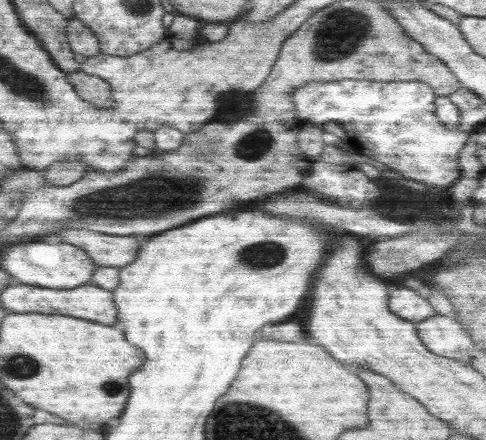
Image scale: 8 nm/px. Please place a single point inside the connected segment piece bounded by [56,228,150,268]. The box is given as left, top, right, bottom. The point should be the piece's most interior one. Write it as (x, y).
(105, 250)

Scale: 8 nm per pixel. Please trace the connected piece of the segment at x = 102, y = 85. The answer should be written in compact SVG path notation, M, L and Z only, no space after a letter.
M82 71L69 73L68 77L75 88L75 92L82 100L98 108L110 108L112 106L112 90L108 82L102 78Z

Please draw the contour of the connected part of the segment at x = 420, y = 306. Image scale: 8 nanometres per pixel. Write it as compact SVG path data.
M392 287L388 296L389 309L404 320L415 323L434 316L434 306L429 296L422 298L416 291L408 287Z

